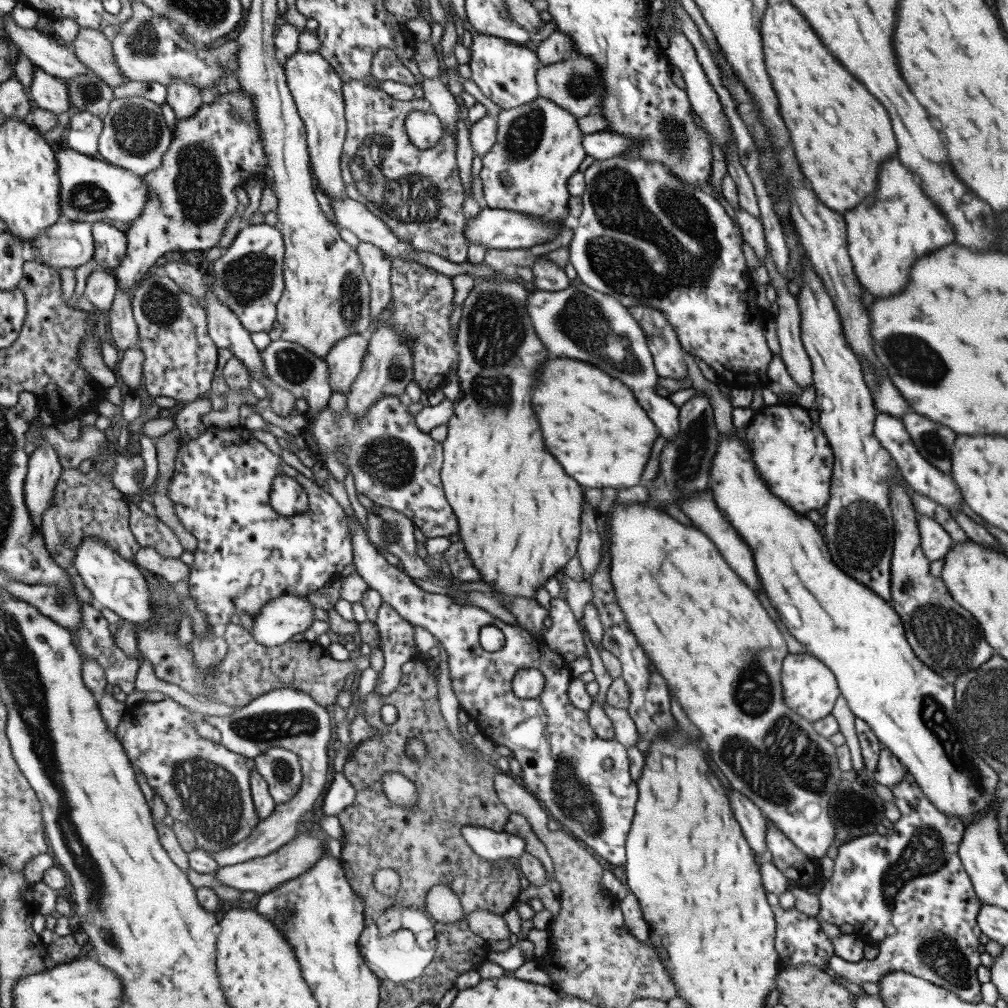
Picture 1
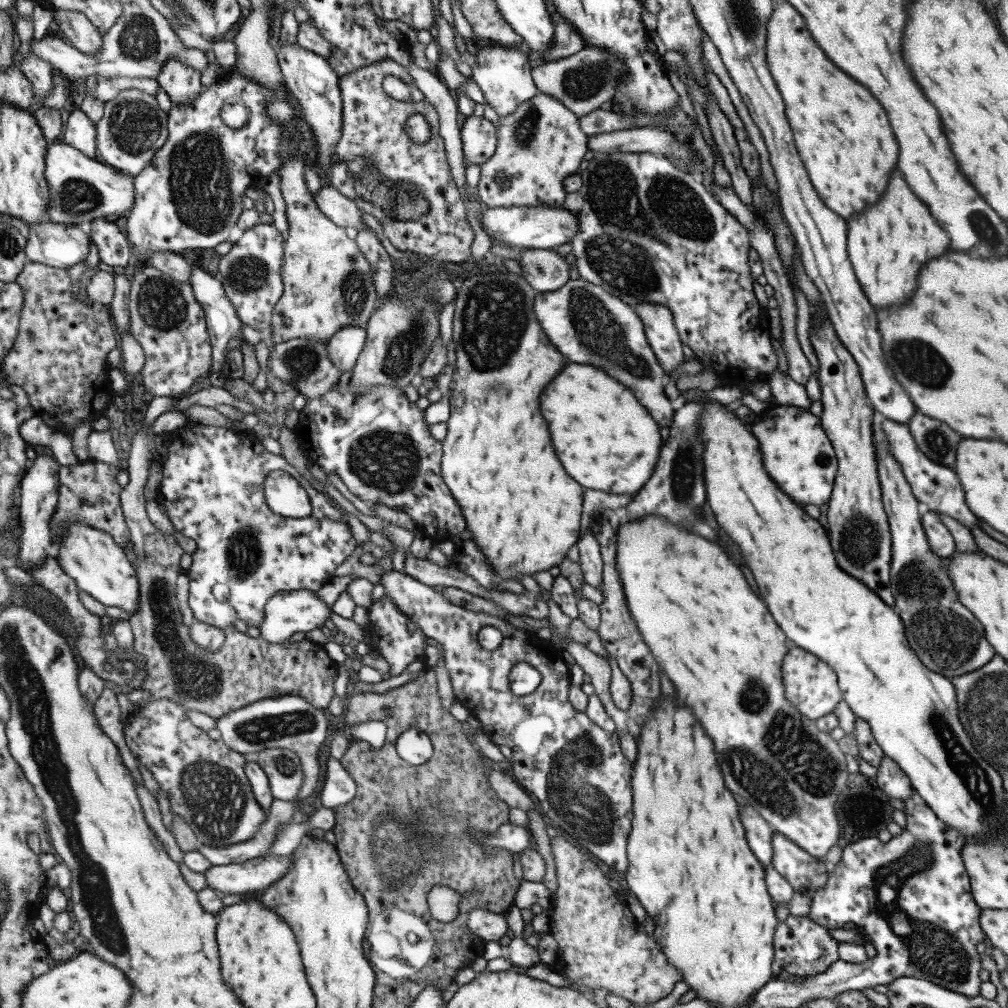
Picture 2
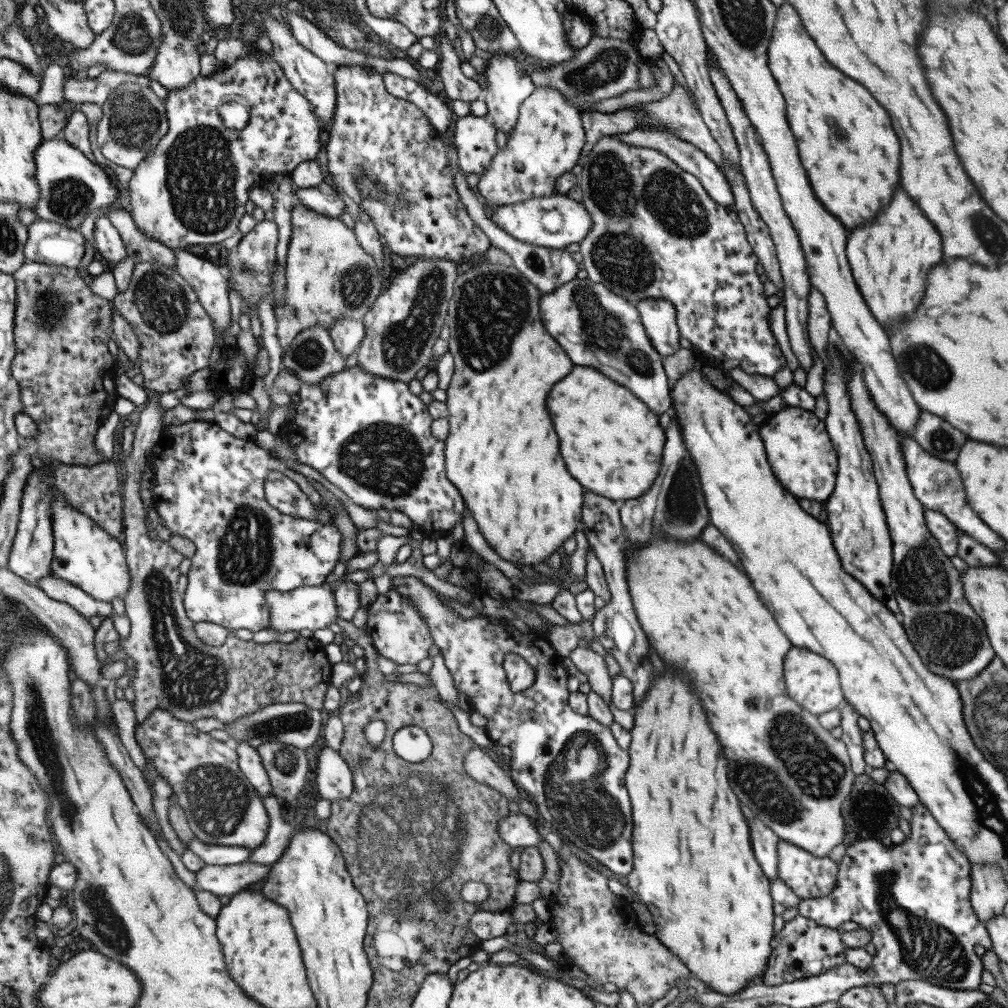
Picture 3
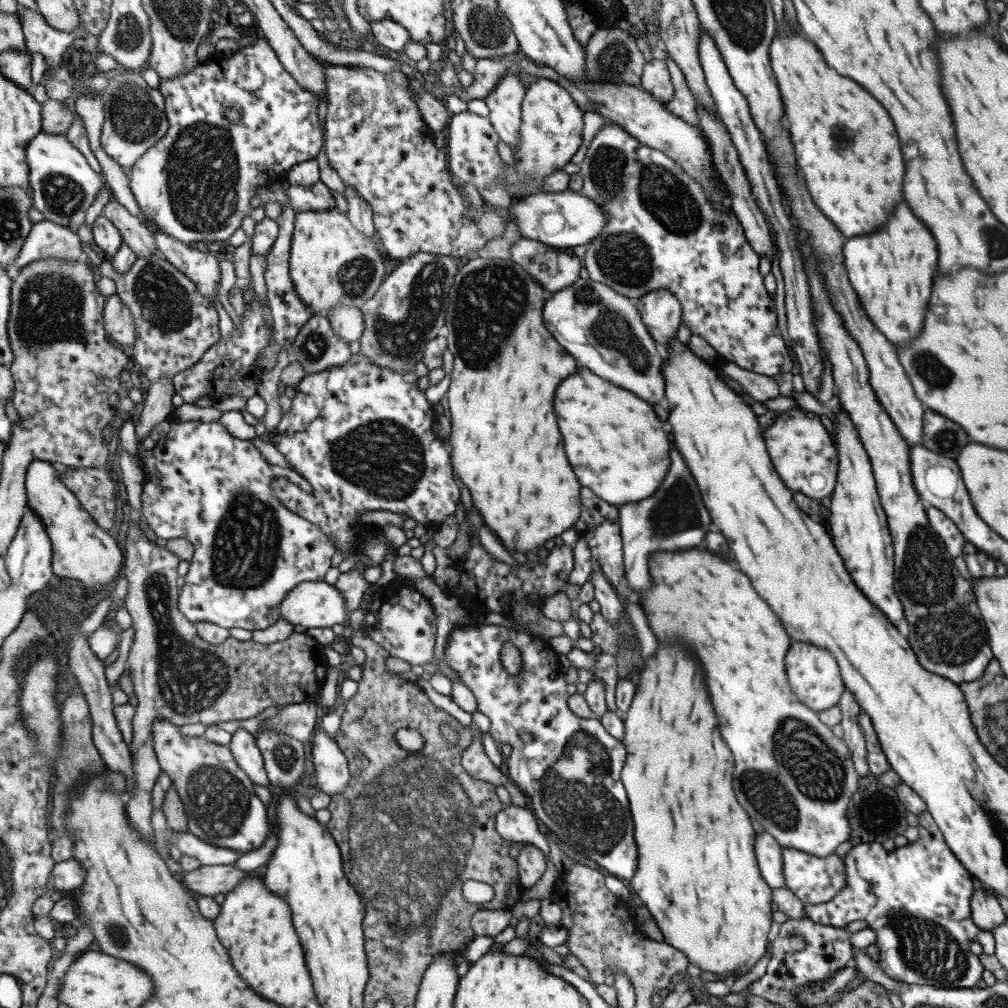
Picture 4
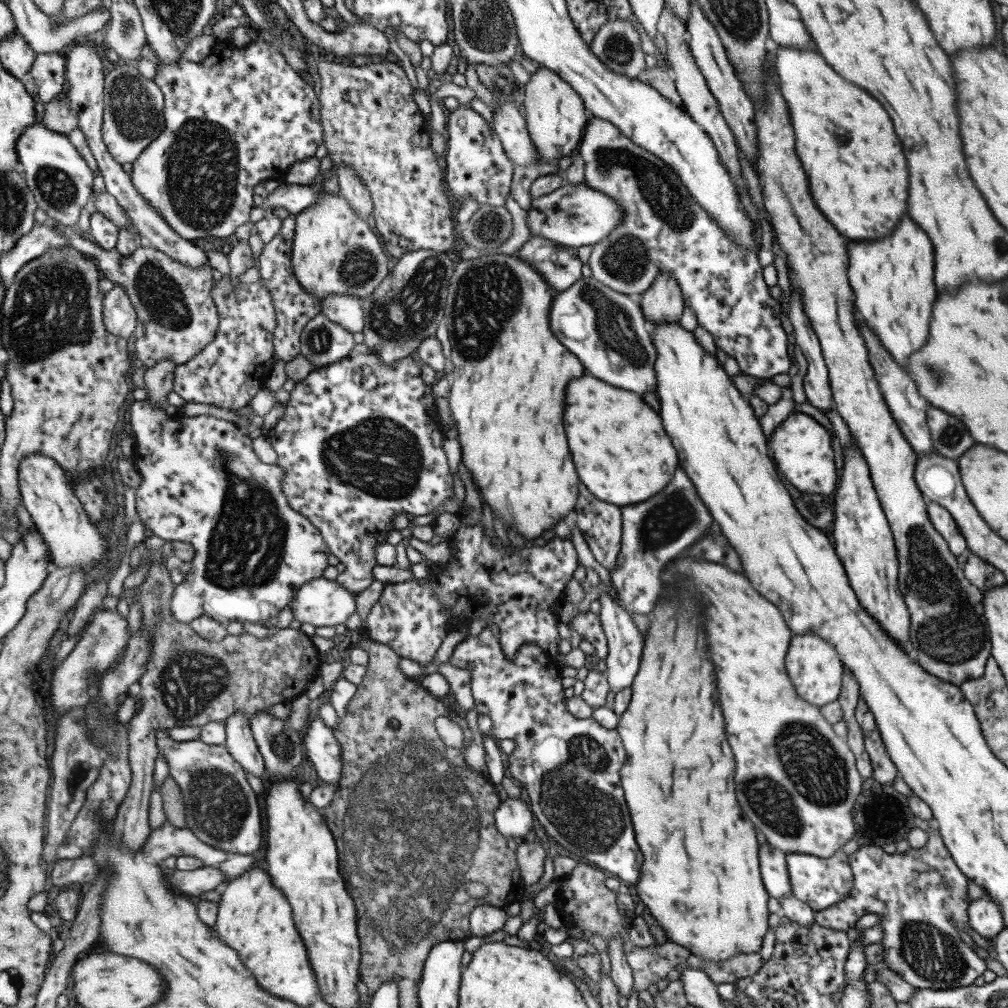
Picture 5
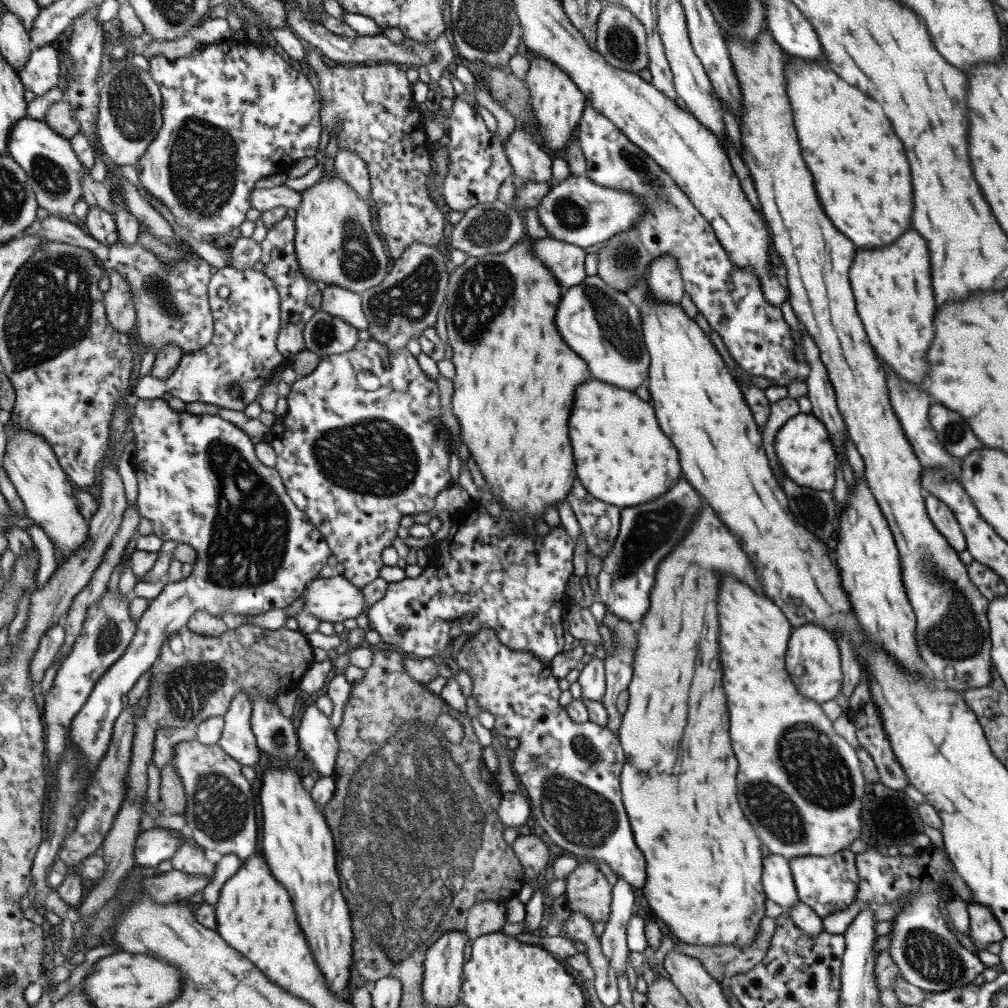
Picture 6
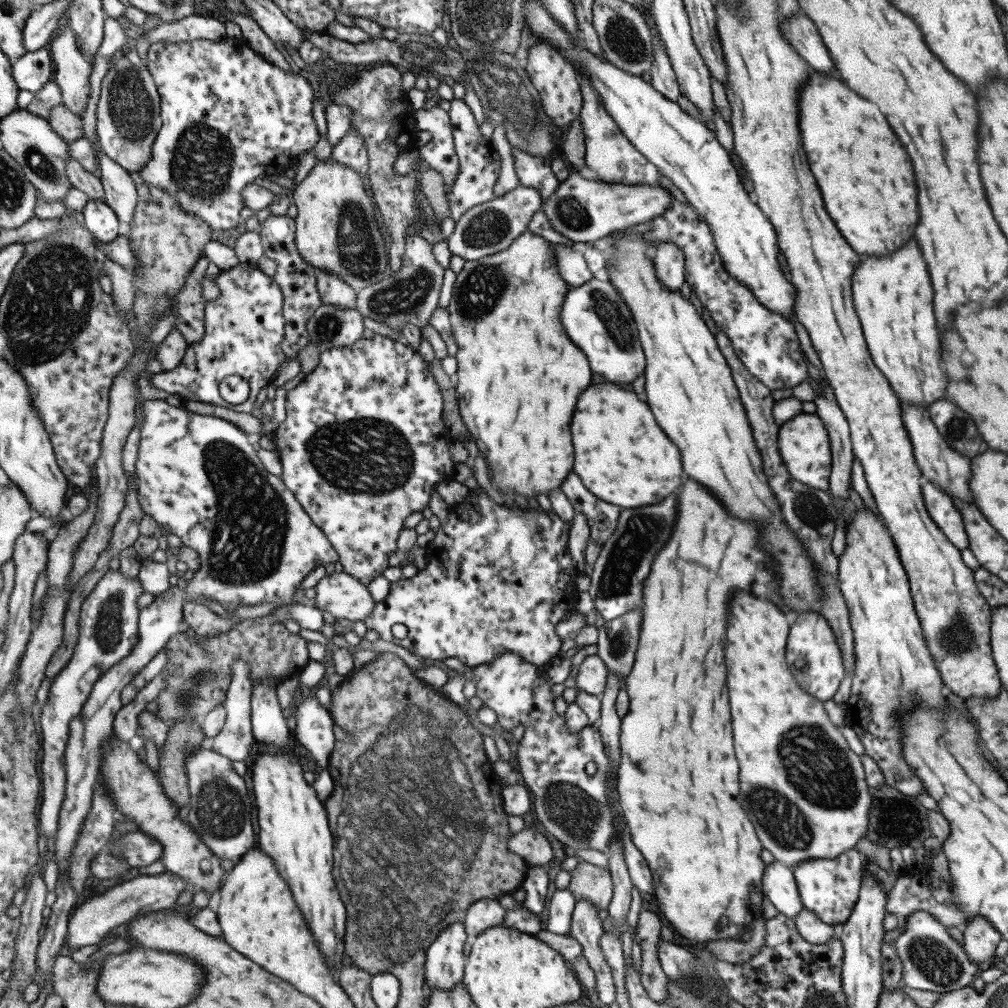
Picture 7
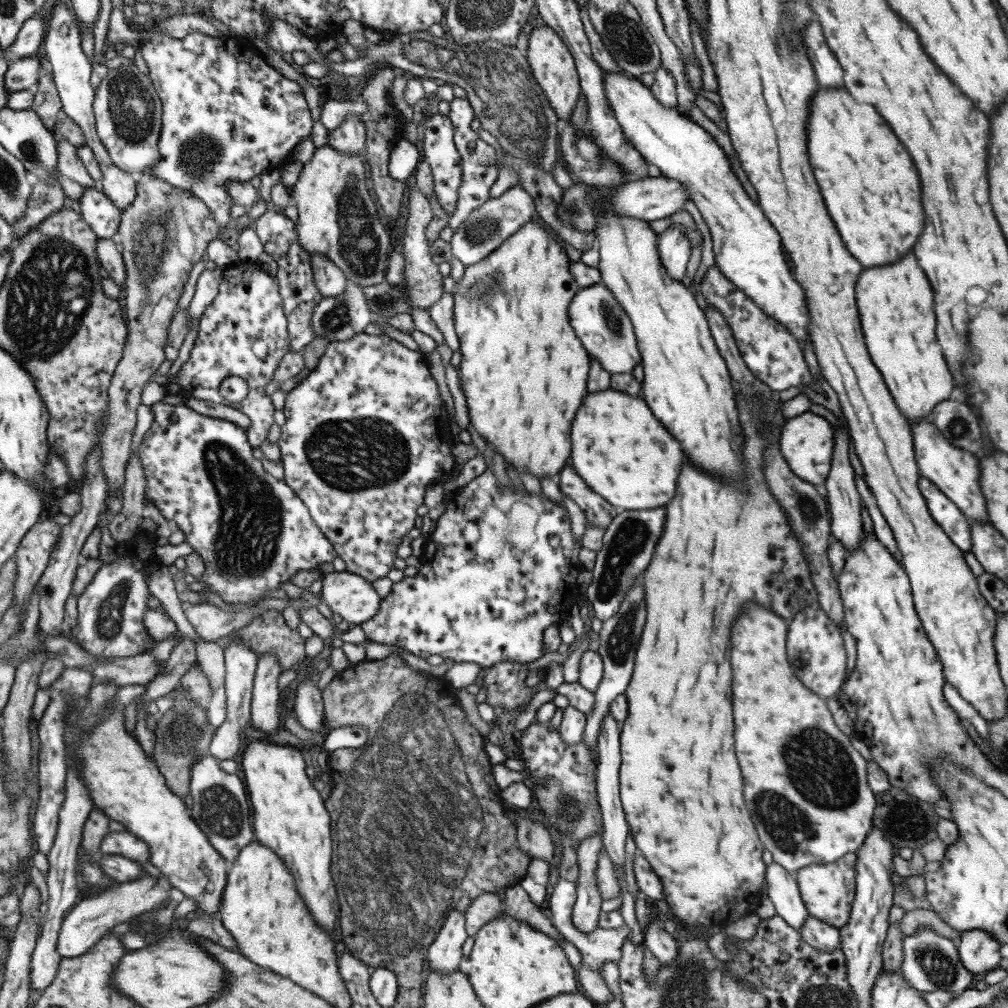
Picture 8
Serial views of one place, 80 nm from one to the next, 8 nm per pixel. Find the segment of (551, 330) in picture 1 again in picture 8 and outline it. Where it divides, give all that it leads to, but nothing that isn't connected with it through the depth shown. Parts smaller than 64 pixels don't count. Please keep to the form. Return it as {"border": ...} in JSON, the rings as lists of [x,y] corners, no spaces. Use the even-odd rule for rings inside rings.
{"border":[[[601,282],[580,287],[568,304],[568,321],[581,346],[608,374],[631,372],[640,362],[633,327],[621,305]]]}

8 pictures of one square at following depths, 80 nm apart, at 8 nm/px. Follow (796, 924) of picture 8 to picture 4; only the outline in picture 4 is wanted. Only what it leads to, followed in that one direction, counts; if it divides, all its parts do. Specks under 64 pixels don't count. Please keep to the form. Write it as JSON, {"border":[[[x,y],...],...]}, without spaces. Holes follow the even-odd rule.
{"border":[[[764,830],[754,836],[754,855],[763,881],[770,890],[785,888],[779,843]]]}

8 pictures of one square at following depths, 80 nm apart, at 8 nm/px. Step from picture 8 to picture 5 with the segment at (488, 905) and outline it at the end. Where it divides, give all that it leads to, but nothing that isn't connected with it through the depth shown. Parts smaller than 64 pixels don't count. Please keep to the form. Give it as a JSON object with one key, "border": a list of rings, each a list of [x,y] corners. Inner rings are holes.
{"border":[[[488,905],[477,906],[470,915],[471,936],[499,934],[499,930],[503,931],[503,926],[507,926],[507,922],[511,922],[511,914],[507,914],[507,910]]]}

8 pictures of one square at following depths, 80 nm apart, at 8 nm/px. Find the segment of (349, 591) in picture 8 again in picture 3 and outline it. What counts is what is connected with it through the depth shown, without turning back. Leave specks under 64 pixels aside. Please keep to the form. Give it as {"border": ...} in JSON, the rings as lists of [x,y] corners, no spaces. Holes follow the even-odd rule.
{"border":[[[326,584],[319,586],[300,586],[289,593],[274,591],[269,593],[271,611],[270,628],[277,632],[299,632],[299,630],[321,630],[340,620],[335,592]]]}

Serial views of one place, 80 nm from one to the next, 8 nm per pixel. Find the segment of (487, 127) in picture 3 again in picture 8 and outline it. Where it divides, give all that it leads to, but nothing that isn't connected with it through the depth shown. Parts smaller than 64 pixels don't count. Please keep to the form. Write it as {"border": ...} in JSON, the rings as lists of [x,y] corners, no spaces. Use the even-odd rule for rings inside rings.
{"border":[[[454,98],[450,103],[449,118],[454,123],[455,146],[462,159],[462,184],[459,188],[457,208],[449,217],[448,224],[455,232],[466,221],[472,210],[481,206],[490,196],[489,189],[497,179],[495,150],[469,127],[474,118],[474,112],[466,98]]]}

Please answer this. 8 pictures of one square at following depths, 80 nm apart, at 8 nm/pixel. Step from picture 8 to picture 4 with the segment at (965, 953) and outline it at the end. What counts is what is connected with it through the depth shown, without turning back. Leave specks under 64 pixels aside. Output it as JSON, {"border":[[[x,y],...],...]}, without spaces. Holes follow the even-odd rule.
{"border":[[[974,880],[974,890],[969,900],[969,910],[973,925],[979,930],[991,932],[1007,920],[997,902],[997,893]]]}

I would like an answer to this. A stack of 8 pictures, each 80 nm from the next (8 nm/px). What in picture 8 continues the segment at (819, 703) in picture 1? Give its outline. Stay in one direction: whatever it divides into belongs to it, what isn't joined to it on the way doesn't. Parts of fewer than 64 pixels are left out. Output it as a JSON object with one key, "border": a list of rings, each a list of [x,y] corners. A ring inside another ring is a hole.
{"border":[[[805,606],[787,621],[786,657],[803,686],[824,700],[834,696],[844,682],[846,658],[840,632],[818,606]]]}

